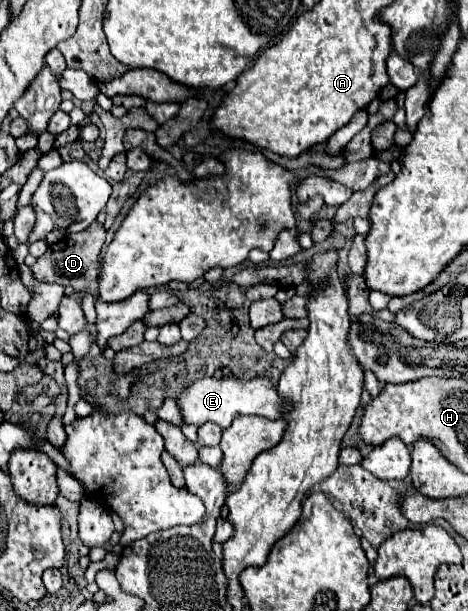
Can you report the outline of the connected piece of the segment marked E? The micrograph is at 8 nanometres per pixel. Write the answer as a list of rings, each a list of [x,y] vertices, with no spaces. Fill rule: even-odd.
[[[203,378],[181,390],[177,398],[177,406],[181,410],[183,424],[201,426],[205,422],[213,422],[213,424],[219,424],[221,428],[229,428],[231,422],[243,414],[257,414],[269,420],[277,420],[281,398],[277,390],[273,388],[273,384],[267,382],[265,378],[257,378],[249,382],[241,382],[237,378],[235,380],[233,378],[219,378],[219,380]]]

